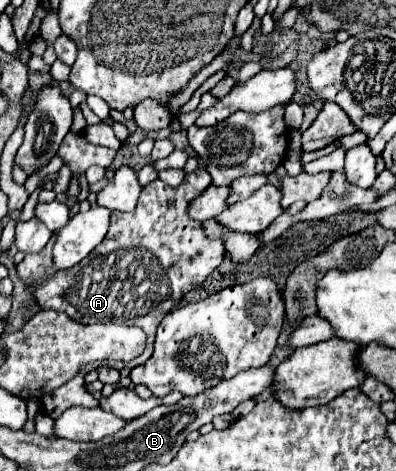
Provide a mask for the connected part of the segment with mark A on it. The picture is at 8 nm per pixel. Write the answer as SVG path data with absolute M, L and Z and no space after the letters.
M197 170L193 174L187 174L183 184L177 188L171 188L163 180L153 180L147 184L141 192L141 200L137 202L137 208L133 212L114 211L111 214L111 228L105 236L105 240L79 264L75 264L69 270L57 270L53 264L53 244L55 234L51 236L49 244L43 252L25 256L21 264L17 264L17 276L25 282L27 290L35 296L37 304L43 310L57 310L65 312L73 322L79 324L127 324L127 326L139 326L147 334L147 346L143 356L137 360L124 363L118 362L118 370L127 366L135 368L151 358L153 354L153 340L155 340L155 328L163 320L167 312L173 310L173 306L181 300L181 296L195 286L199 286L223 260L225 256L225 242L221 236L211 238L207 236L201 222L193 220L189 216L191 202L201 196L211 186L211 176L205 170Z

